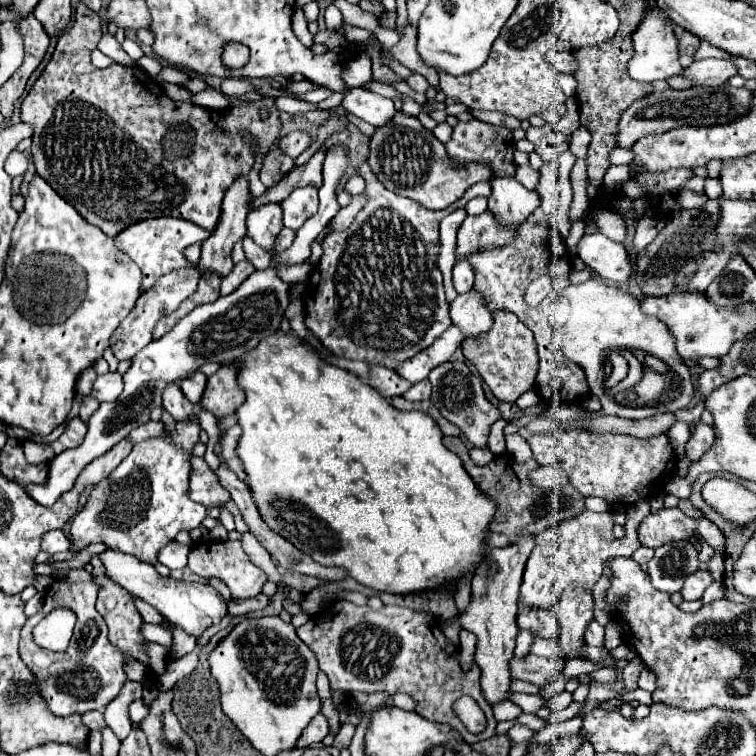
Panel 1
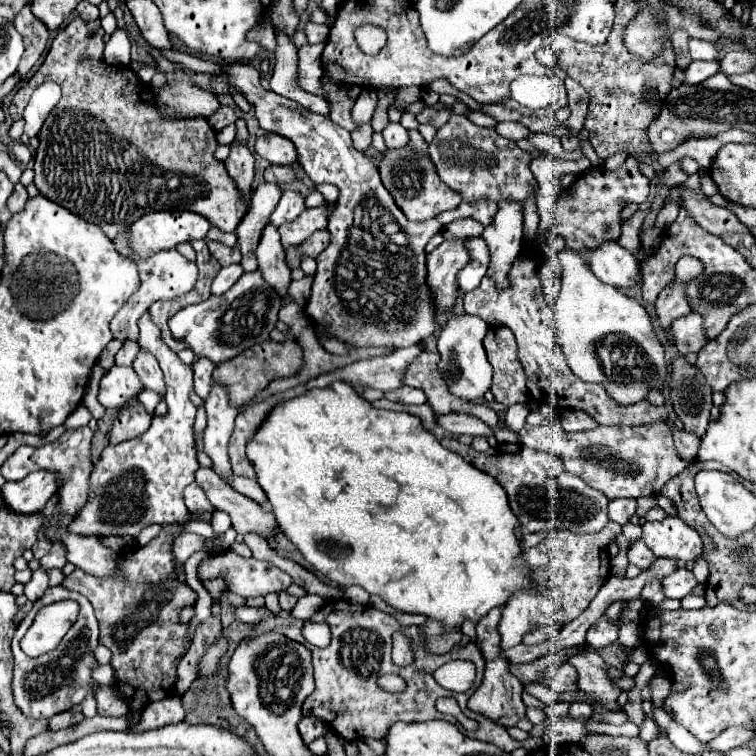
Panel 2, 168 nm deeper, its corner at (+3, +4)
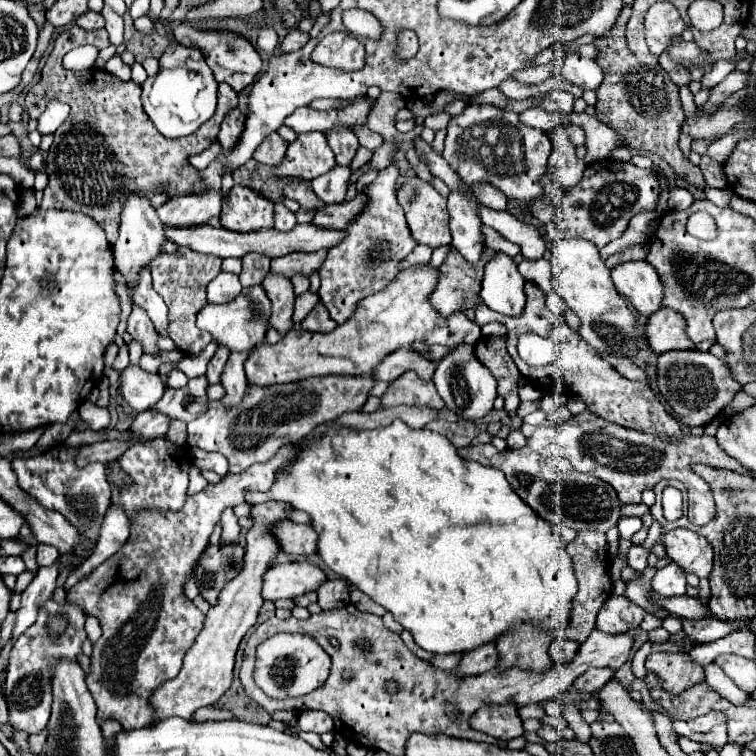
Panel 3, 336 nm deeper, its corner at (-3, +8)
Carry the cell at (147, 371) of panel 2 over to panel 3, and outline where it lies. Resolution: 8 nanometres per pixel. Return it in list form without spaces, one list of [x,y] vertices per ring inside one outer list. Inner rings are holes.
[[[138,305],[132,307],[132,313],[128,317],[128,333],[132,335],[132,339],[142,343],[142,349],[146,355],[158,355],[158,333],[152,325],[152,321],[148,319],[148,315],[144,313],[144,309],[140,309]]]

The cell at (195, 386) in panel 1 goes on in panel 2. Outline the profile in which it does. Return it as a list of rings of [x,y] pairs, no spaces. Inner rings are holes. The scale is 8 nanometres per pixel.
[[[198,359],[192,369],[194,369],[194,389],[196,393],[206,399],[208,397],[208,391],[210,391],[210,385],[212,385],[212,371],[214,371],[216,363],[210,361],[210,359]]]

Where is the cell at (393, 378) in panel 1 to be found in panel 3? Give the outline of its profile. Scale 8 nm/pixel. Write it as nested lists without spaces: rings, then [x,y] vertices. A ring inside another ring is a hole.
[[[318,303],[300,325],[302,329],[308,329],[308,331],[332,331],[336,327],[336,321],[330,317],[328,309],[322,303]]]

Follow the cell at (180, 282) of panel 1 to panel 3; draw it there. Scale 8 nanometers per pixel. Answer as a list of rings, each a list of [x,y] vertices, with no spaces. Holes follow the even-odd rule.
[[[130,195],[126,199],[124,211],[122,211],[120,237],[118,237],[116,245],[112,245],[112,251],[114,251],[114,265],[126,279],[126,289],[128,289],[128,295],[130,295],[132,303],[134,303],[134,289],[138,285],[140,273],[144,269],[150,269],[152,261],[164,253],[164,243],[166,243],[164,225],[158,219],[158,215],[156,215],[154,207],[150,205],[150,201],[144,199],[142,195]]]

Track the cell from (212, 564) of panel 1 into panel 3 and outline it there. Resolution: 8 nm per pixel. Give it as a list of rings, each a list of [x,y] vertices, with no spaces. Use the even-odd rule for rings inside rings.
[[[282,563],[272,565],[264,575],[262,597],[276,601],[276,599],[294,599],[308,591],[318,589],[326,581],[326,575],[312,563]]]

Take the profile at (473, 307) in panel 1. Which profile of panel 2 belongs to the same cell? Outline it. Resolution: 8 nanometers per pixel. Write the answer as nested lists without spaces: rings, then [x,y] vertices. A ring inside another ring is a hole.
[[[454,313],[454,317],[450,317],[448,325],[438,337],[438,353],[440,353],[438,371],[444,383],[448,385],[448,391],[472,403],[482,399],[492,383],[492,369],[490,369],[490,363],[486,361],[486,353],[482,347],[486,331],[488,331],[488,325],[480,317],[470,317],[466,313],[462,315]]]

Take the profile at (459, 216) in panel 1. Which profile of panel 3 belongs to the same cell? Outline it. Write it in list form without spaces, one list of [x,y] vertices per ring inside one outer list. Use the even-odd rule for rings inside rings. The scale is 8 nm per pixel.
[[[418,245],[408,257],[406,257],[406,261],[402,263],[402,267],[404,269],[408,269],[410,265],[416,265],[416,263],[426,263],[426,261],[430,261],[430,257],[432,257],[432,247],[430,245]]]

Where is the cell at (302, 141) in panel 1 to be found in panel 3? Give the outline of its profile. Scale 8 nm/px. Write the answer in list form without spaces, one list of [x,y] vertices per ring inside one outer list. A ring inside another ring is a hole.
[[[272,133],[256,147],[254,159],[264,165],[280,165],[280,161],[284,161],[286,149],[288,149],[288,141],[284,141],[278,133]]]

